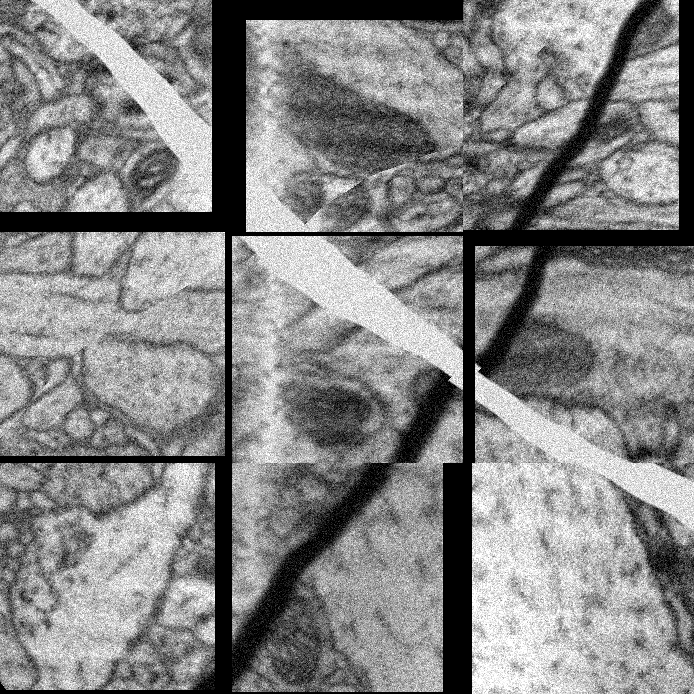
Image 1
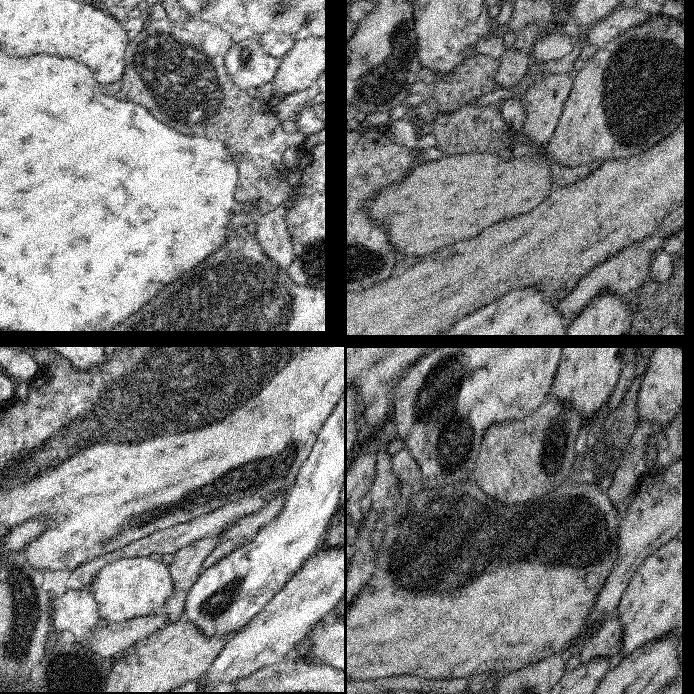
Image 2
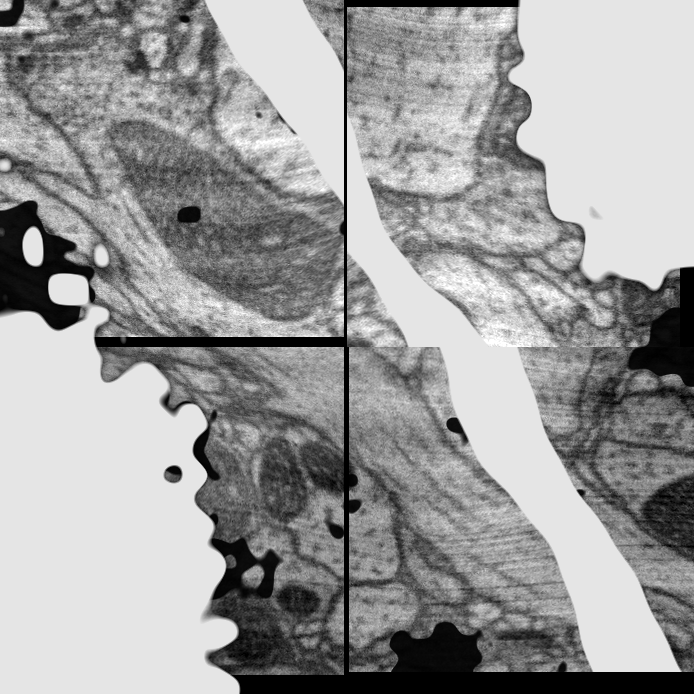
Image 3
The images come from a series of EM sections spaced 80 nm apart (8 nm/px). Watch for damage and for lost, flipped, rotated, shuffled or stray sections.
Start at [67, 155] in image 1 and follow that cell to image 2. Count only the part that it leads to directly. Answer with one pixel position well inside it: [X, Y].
[665, 384]

